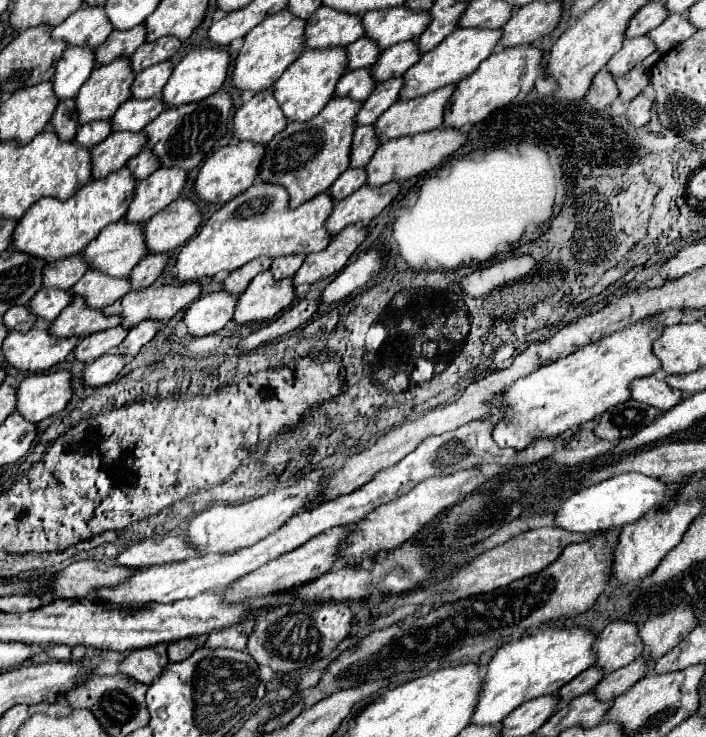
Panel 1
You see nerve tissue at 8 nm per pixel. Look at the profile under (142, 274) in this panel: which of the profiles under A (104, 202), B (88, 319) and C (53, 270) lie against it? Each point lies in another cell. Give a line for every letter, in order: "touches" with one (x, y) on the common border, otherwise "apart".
A: apart
B: apart
C: apart

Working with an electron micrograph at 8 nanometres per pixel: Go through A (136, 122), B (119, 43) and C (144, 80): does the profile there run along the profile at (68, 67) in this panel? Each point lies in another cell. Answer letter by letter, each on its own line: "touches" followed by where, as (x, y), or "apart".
A: apart
B: touches (95, 58)
C: apart

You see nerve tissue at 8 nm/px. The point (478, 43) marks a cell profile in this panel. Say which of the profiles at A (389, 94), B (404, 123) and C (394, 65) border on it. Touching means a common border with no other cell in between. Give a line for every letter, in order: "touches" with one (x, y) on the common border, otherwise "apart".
A: touches (402, 86)
B: touches (427, 93)
C: touches (415, 63)

